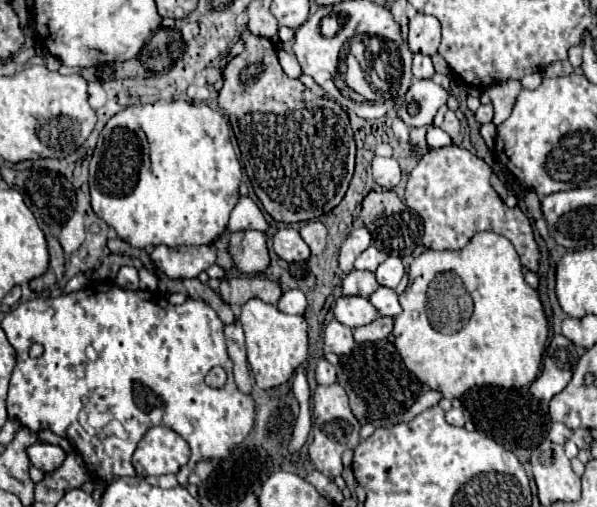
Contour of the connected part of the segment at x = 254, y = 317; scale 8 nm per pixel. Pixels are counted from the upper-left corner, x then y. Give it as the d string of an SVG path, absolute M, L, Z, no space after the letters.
M250 298L240 312L240 324L246 334L248 364L252 368L254 380L260 388L274 388L284 384L294 370L308 356L308 334L304 316L292 316L280 312L274 304L266 304L260 298Z

